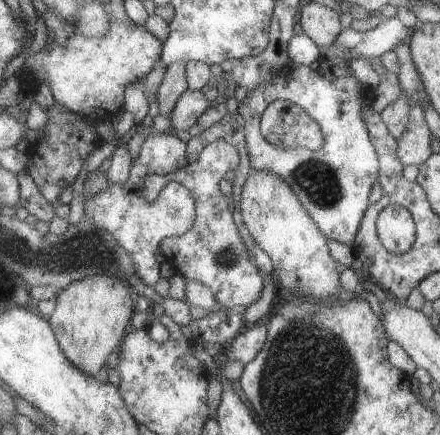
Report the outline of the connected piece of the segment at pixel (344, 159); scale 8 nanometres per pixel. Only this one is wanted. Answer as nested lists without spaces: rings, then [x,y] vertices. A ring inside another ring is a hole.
[[[319,56],[308,66],[288,60],[277,70],[271,83],[260,83],[247,90],[237,104],[236,112],[243,123],[252,170],[262,169],[279,176],[328,240],[352,246],[360,219],[369,205],[371,186],[377,181],[379,162],[361,117],[365,87],[350,72],[347,65],[334,65],[324,56]],[[276,99],[296,103],[318,123],[323,136],[320,150],[311,151],[304,147],[283,149],[262,136],[257,122],[266,103]]]

